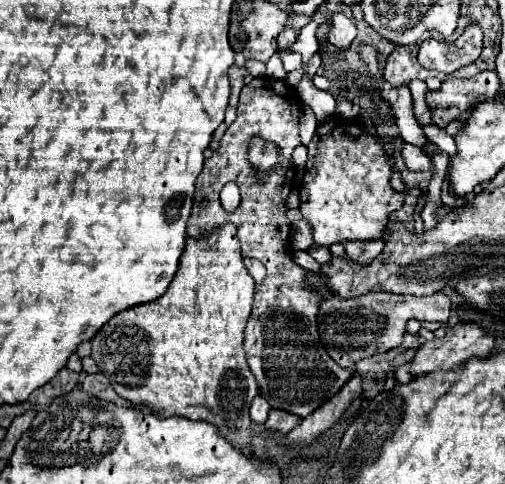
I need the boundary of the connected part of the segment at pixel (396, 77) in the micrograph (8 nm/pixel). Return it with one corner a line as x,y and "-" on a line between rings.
397,46
387,56
385,66
385,80
391,84
409,84
413,78
427,78
427,76
438,76
437,71
425,70
417,62
417,50
419,46

